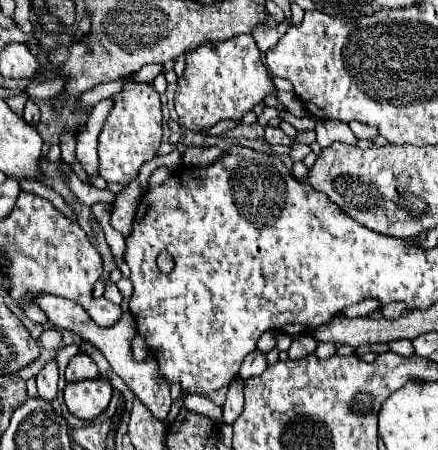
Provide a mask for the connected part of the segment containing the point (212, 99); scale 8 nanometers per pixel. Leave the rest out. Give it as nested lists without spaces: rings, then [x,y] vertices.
[[[249,34],[225,42],[207,42],[187,52],[185,58],[187,68],[177,80],[175,110],[179,122],[193,132],[209,130],[219,120],[241,120],[255,104],[273,92],[273,82],[261,60],[259,48]]]

